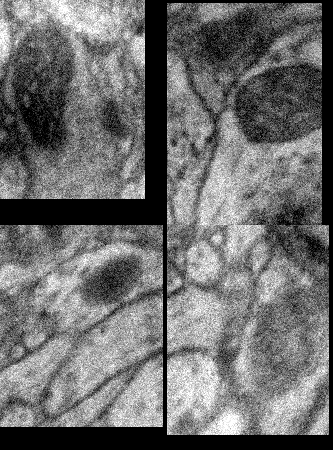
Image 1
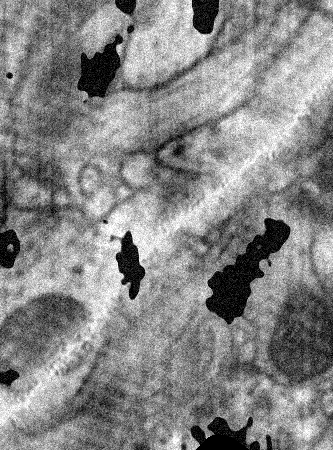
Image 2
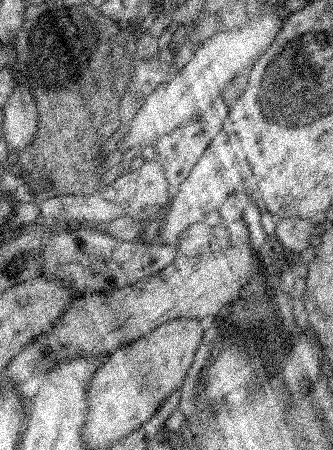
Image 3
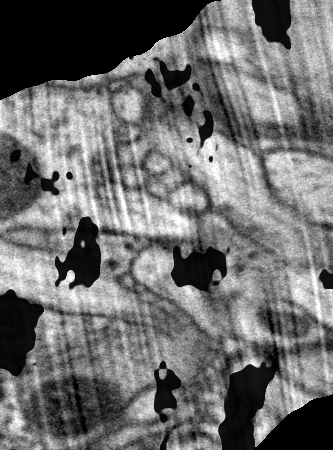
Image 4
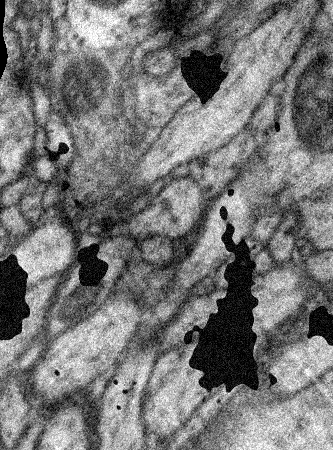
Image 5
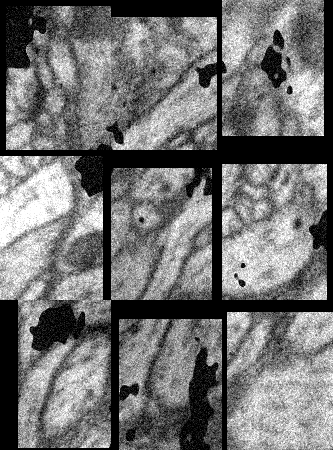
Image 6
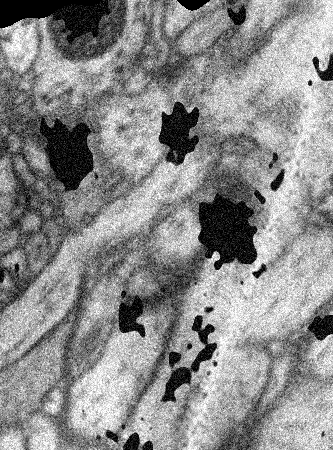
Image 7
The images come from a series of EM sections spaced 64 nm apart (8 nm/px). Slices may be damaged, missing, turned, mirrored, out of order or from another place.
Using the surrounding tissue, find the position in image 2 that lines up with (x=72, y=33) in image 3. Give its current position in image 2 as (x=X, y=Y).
(x=295, y=354)

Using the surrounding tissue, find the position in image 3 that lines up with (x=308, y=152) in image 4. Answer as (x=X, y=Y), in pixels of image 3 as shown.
(x=185, y=368)

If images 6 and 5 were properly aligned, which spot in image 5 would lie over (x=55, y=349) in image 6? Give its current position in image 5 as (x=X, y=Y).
(x=34, y=419)

